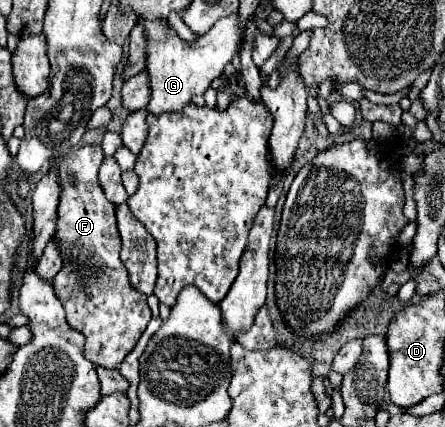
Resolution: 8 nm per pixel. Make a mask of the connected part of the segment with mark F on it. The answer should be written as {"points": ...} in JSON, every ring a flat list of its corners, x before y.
{"points":[[84,145,84,147,68,151,68,155,60,155,60,159,52,159,52,163,48,163,46,167,46,171,62,171,62,177,60,177,62,191,60,191,58,211,56,211,58,219,56,219,54,239,56,239,56,245,60,247,64,265,60,273,54,277,52,285,54,285,56,297,60,299,66,311,68,325,86,337,84,357,92,361,94,365,114,369,134,349,136,341,144,333,152,315,150,315,146,297,130,285,128,271,120,259,120,233,116,227,114,205,106,199,98,183,98,167,102,159,104,159,104,153,100,145]]}

